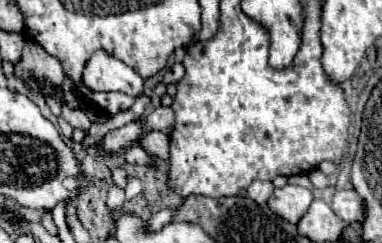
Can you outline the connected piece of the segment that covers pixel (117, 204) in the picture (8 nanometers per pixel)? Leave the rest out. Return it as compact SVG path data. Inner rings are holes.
M114 185L114 187L108 191L108 201L106 201L106 205L108 205L110 211L118 211L118 209L122 209L122 203L124 203L124 189L120 189L120 187Z

